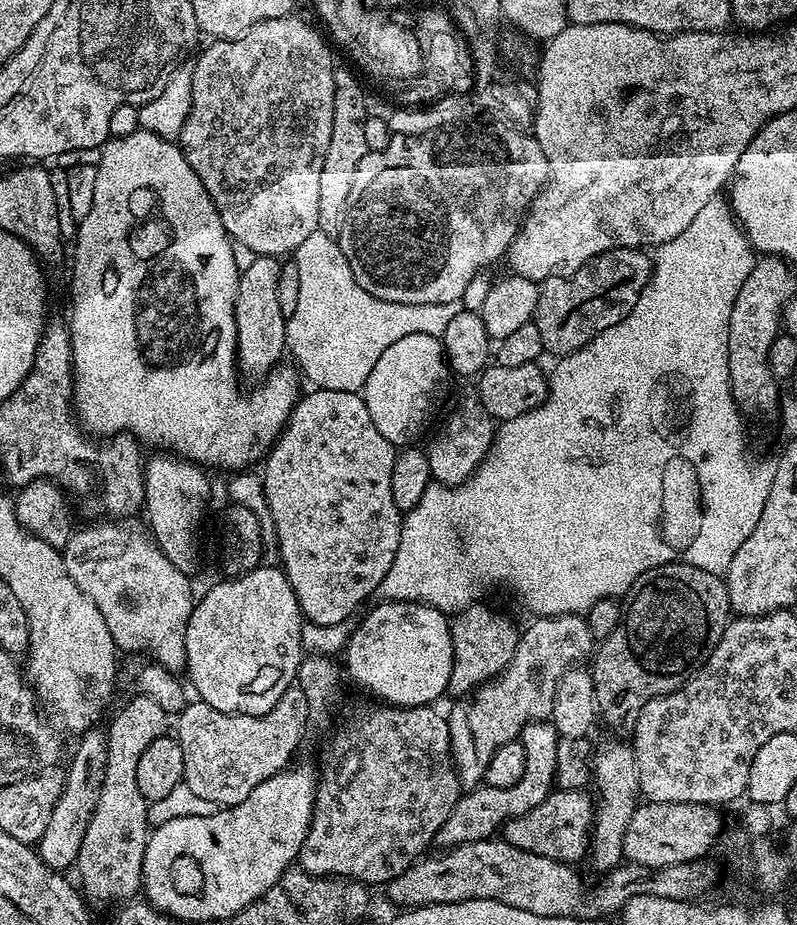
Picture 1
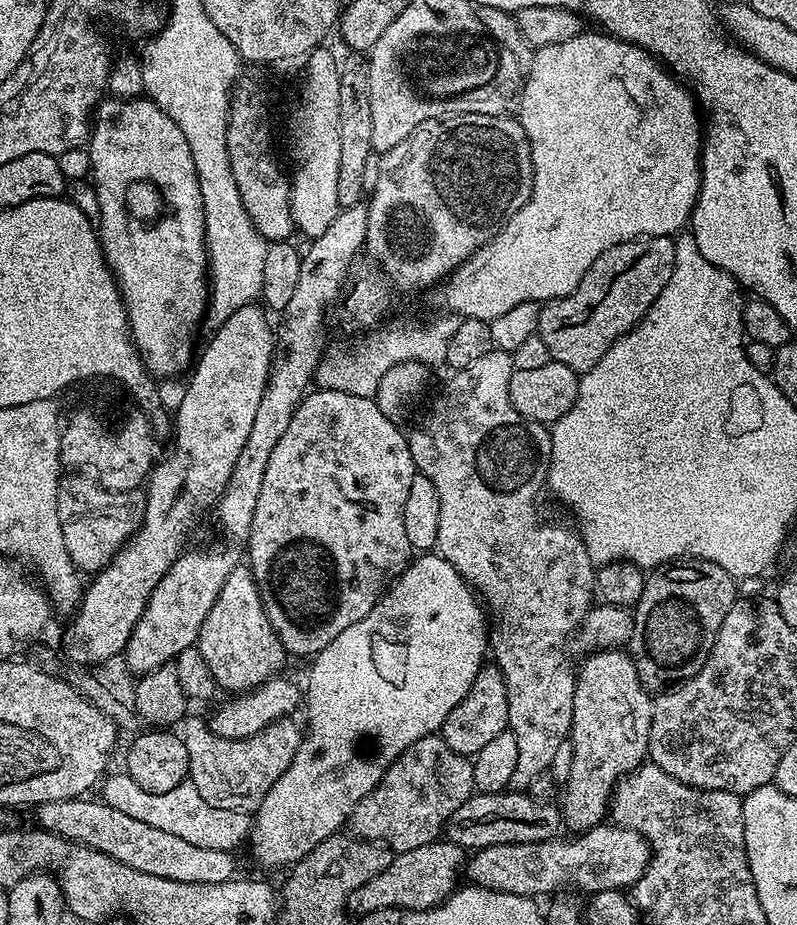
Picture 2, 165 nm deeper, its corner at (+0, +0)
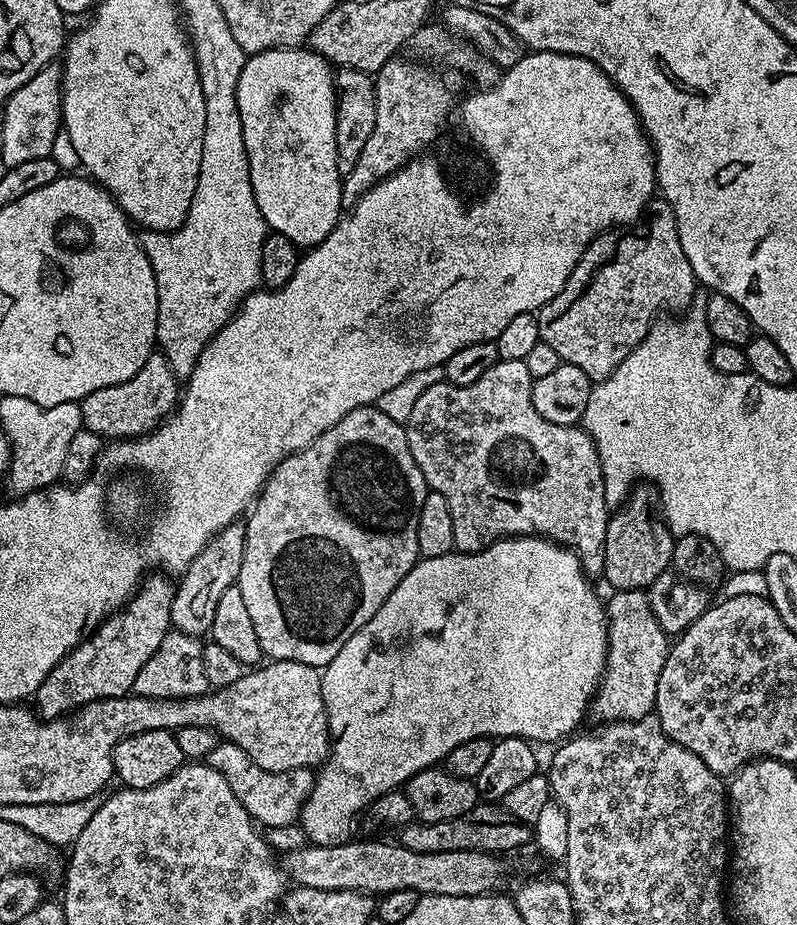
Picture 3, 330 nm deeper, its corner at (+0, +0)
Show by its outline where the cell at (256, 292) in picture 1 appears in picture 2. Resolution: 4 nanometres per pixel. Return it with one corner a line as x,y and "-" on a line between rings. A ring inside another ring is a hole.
253,302
242,306
242,310
238,310
234,314
230,314
230,318
226,318
226,322
220,324
220,327
211,333
212,341
208,345
199,349
198,355
194,360
194,367
191,369
190,375
187,377
184,384
184,393
182,394
182,402
174,410
174,431
172,436
172,449
165,454
164,457
155,461
152,475
146,481
146,495
148,505
146,506
146,514
144,520
140,524
140,529
129,538
129,540
116,551
112,561
95,573
91,577
92,580
87,581
86,587
83,589
80,597
80,603
71,617
72,625
68,628
68,633
64,636
64,652
63,655
69,656
71,663
76,666
96,666
92,664
100,664
103,660
112,660
123,653
126,642
130,642
130,634
134,634
134,626
138,626
138,618
142,618
142,610
146,610
146,602
150,602
150,594
154,594
154,586
158,586
158,582
162,582
162,578
166,574
166,570
170,570
170,566
176,561
185,551
184,543
188,540
188,534
192,526
197,522
198,518
207,510
208,507
215,505
219,501
221,494
226,490
226,486
230,482
230,474
234,470
234,462
238,462
238,454
242,454
242,446
246,446
246,438
250,438
250,430
254,427
254,417
258,410
258,402
262,402
262,394
268,385
268,374
272,371
272,362
276,351
277,333
274,331
274,324
270,321
269,313
265,311
259,303

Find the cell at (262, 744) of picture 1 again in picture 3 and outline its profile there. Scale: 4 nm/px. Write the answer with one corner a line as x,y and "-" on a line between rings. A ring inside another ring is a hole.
217,742
212,753
206,757
206,762
211,768
218,770
218,774
222,774
226,782
230,782
230,790
234,790
234,798
238,798
238,802
246,806
246,810
257,825
267,829
286,827
299,821
300,806
310,794
314,783
313,769
299,768
285,772
262,770
262,766
255,764
238,746
227,742

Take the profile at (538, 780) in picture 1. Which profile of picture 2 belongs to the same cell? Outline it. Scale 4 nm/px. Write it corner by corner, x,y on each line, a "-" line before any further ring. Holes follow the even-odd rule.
493,350
482,354
482,358
470,362
470,366
453,371
452,377
444,384
440,397
432,404
432,409
420,420
420,425
413,432
407,433
410,454
416,463
416,471
421,476
430,478
434,482
434,490
438,490
438,542
435,551
468,583
469,588
477,593
490,617
490,652
496,655
495,667
500,669
506,682
508,695
508,731
514,734
518,742
518,763
514,769
514,778
510,778
508,788
513,792
523,792
538,778
538,774
549,771
554,762
554,753
564,740
569,739
572,731
572,715
574,714
574,690
576,689
577,665
572,665
564,643
568,635
575,633
584,623
586,614
594,606
594,593
596,590
597,565
592,563
590,554
586,550
584,540
575,527
567,528
564,524
555,524
547,520
540,513
540,491
545,491
548,483
548,467
552,457
552,434
545,425
533,420
523,420
512,408
510,402
510,378
513,374
512,353

